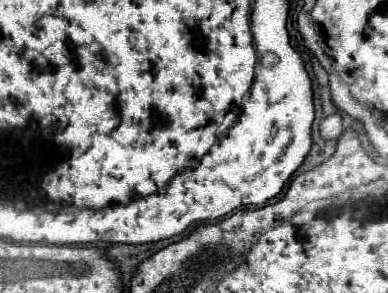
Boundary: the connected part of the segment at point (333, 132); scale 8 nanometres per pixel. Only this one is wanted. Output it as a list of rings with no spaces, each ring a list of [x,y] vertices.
[[[336,113],[336,115],[330,115],[326,117],[322,123],[320,123],[320,133],[322,133],[322,139],[338,139],[342,135],[344,127],[342,127],[342,117]]]

